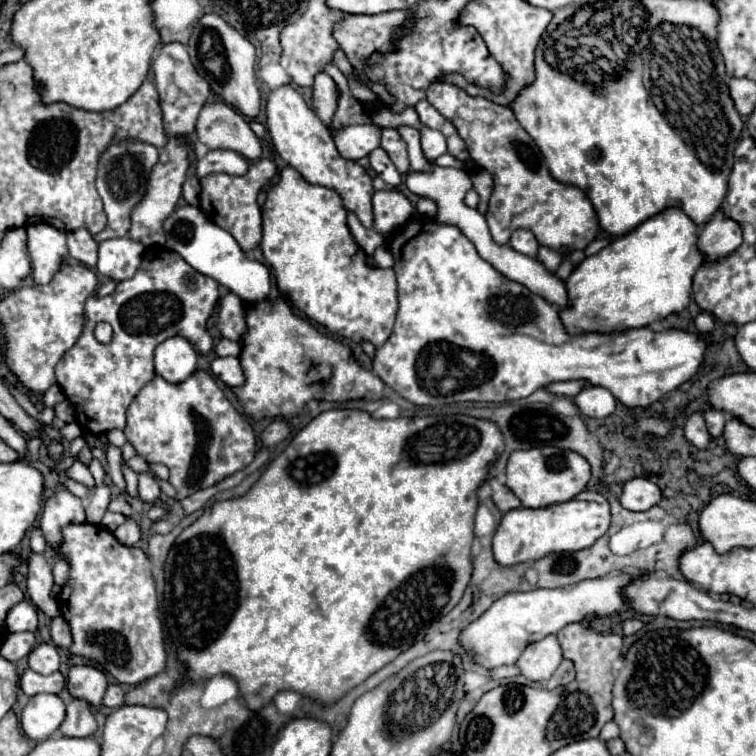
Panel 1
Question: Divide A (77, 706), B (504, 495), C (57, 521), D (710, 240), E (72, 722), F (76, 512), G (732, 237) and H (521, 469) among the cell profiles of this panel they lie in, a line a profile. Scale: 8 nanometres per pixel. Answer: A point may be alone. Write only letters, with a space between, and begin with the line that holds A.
A E
B
C F
D G
H

